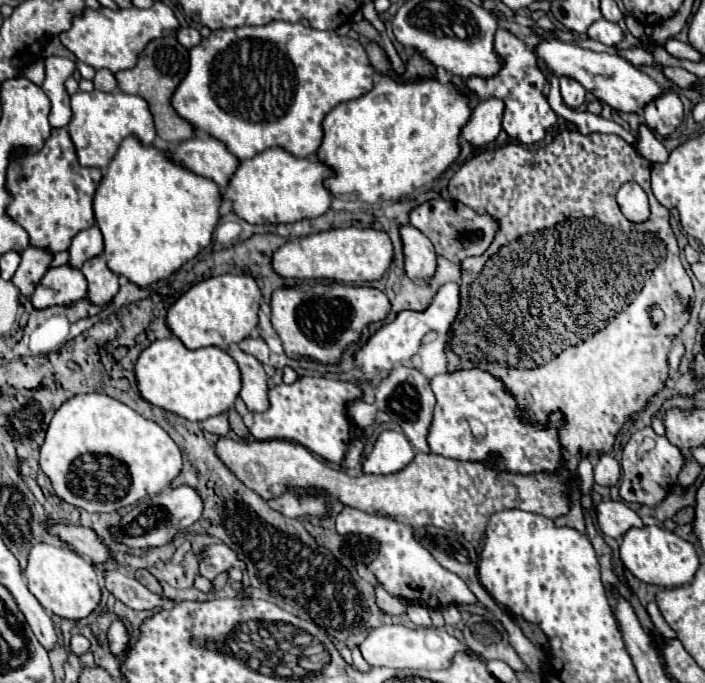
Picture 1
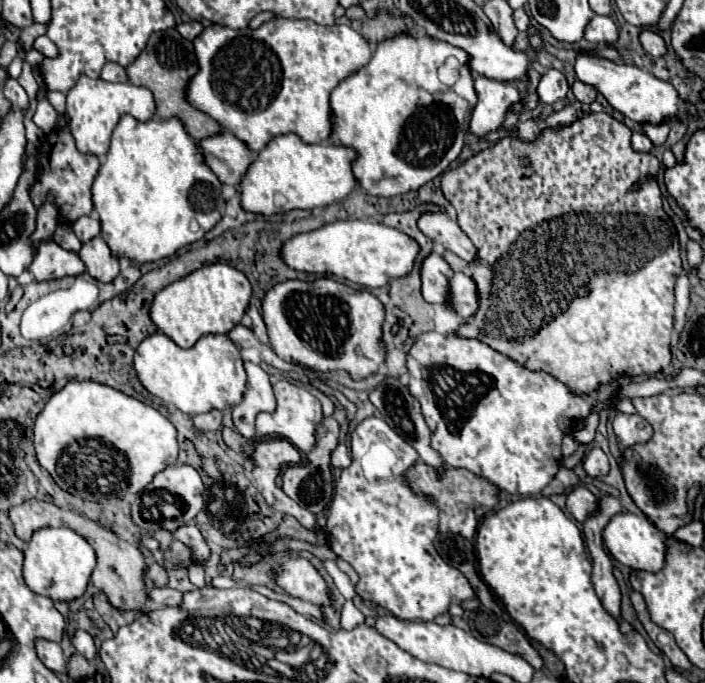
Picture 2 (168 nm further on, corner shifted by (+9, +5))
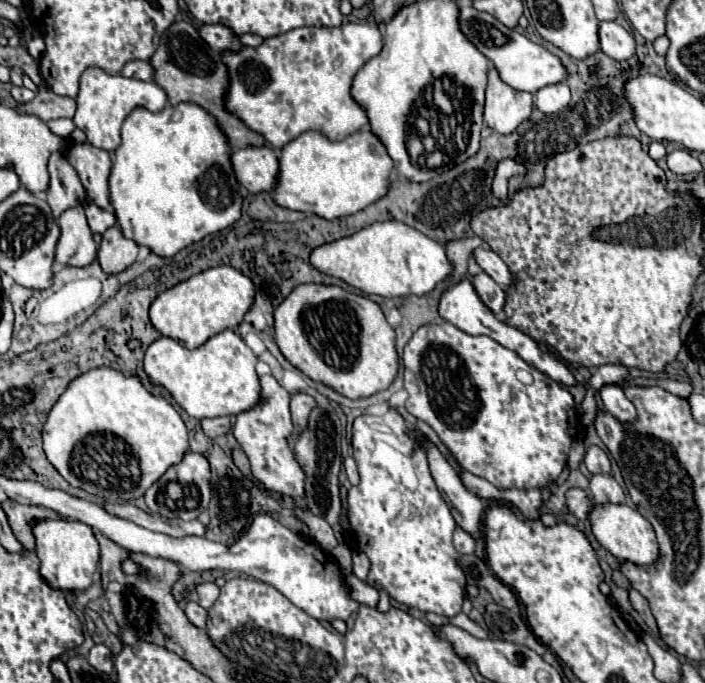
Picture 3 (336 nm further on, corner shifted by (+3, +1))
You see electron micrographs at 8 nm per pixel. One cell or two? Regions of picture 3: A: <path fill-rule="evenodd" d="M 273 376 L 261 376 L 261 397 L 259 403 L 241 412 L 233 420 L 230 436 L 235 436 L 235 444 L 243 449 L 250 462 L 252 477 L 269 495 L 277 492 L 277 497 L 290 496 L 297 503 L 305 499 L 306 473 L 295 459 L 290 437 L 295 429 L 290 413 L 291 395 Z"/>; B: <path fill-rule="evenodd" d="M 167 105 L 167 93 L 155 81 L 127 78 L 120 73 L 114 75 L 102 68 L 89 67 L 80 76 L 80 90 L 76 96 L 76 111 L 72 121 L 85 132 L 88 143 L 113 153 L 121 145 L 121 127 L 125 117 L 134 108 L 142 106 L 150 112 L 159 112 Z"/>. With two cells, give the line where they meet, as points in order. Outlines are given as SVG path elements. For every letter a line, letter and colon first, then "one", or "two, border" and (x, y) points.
A: one
B: one

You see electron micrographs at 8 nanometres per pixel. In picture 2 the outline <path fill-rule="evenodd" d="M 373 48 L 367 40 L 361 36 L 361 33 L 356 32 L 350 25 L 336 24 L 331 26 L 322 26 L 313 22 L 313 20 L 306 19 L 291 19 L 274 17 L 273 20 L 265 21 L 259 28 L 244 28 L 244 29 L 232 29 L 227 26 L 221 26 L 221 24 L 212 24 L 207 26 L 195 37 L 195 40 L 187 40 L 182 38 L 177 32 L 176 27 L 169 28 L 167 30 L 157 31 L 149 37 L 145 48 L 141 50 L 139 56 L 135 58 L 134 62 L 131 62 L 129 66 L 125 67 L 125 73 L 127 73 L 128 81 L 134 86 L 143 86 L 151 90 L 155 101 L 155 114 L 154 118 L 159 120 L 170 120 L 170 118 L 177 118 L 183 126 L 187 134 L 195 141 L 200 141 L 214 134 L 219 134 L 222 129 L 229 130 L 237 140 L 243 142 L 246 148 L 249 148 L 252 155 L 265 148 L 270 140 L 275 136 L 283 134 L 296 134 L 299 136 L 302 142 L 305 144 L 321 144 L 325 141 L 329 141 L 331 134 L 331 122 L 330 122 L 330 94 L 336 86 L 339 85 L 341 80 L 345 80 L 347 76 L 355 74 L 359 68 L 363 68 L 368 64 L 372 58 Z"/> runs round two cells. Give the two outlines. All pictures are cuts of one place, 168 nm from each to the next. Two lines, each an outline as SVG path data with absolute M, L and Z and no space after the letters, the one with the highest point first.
M274 17L259 28L232 29L221 24L207 26L192 41L197 72L185 87L187 103L209 115L249 148L252 155L275 136L296 134L305 144L329 141L331 134L330 94L341 80L355 74L372 58L373 48L350 25L322 26L306 19Z
M173 27L154 32L139 56L125 67L125 73L127 73L128 81L134 86L143 86L143 88L151 90L156 106L155 119L177 118L185 127L187 134L193 140L200 141L214 134L219 134L222 128L205 112L200 112L187 103L185 87L197 69L192 41L182 38L176 27Z

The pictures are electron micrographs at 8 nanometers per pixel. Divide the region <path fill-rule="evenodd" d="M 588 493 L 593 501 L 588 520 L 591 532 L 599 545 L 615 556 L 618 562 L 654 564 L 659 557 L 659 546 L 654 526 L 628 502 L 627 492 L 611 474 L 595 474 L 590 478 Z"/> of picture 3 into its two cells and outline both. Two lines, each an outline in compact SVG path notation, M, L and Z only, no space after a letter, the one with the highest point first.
M595 474L590 478L588 493L594 504L621 504L628 502L627 492L611 474Z
M593 502L588 520L591 522L591 532L599 545L615 556L618 562L648 565L657 561L659 546L654 526L651 526L638 509L629 502L621 504L612 504L612 502L594 504Z

